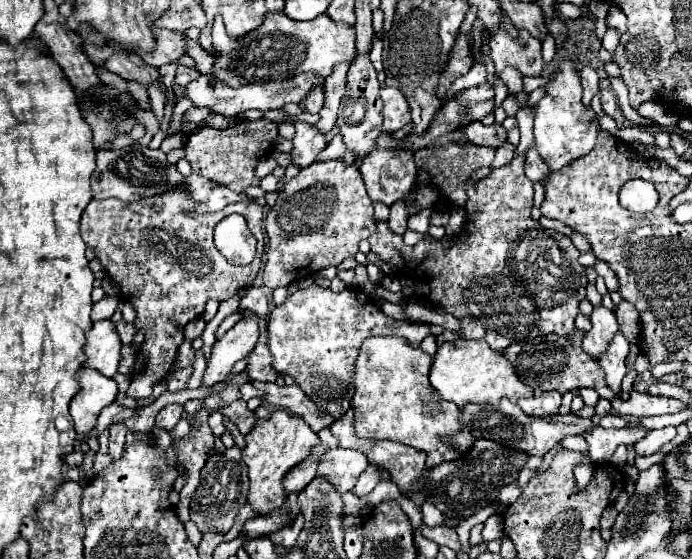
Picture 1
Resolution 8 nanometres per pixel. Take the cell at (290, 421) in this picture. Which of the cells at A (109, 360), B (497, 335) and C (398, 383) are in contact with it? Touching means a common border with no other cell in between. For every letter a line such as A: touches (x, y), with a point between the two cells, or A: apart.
A: apart
B: apart
C: apart

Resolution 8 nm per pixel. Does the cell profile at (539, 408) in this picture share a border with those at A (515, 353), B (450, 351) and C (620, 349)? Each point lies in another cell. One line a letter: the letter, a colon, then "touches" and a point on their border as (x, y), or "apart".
A: touches (554, 389)
B: touches (524, 397)
C: apart

